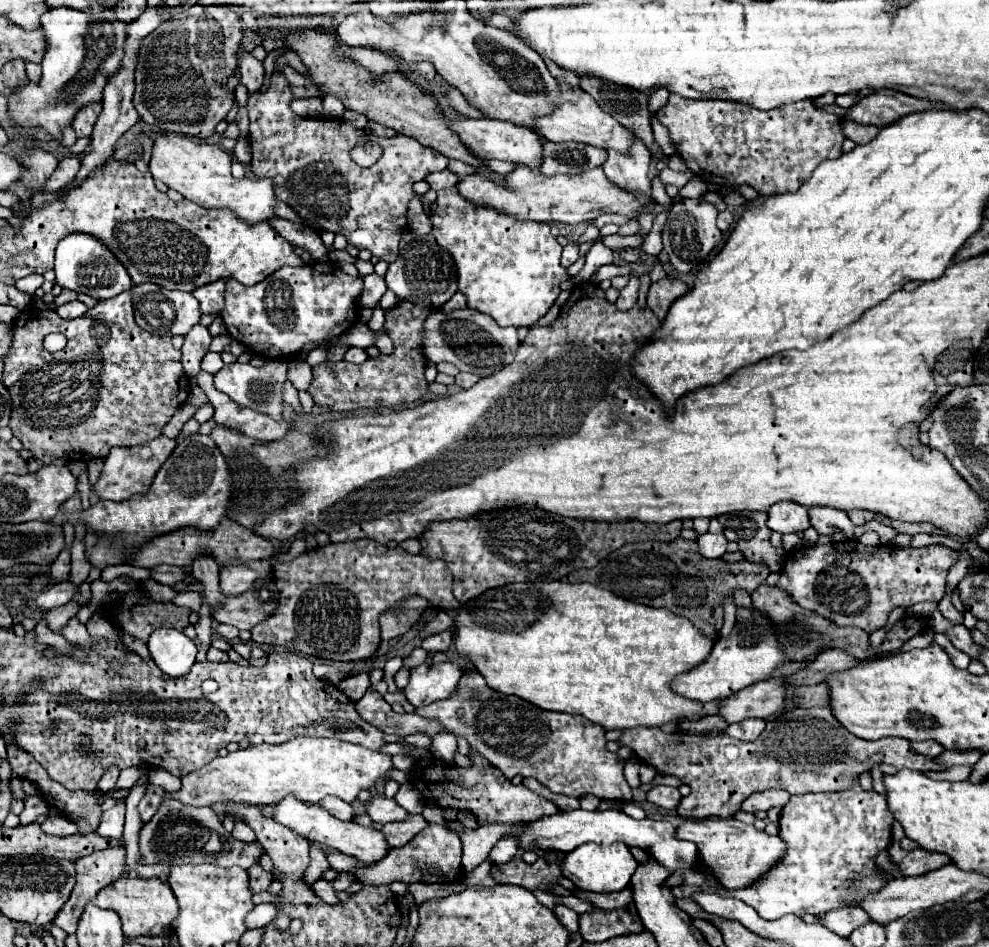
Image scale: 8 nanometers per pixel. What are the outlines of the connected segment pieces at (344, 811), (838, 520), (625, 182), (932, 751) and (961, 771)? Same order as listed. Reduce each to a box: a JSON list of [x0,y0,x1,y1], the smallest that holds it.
[[318,796,354,822],[808,506,860,538],[602,140,652,198],[912,740,944,758],[925,766,973,782]]

